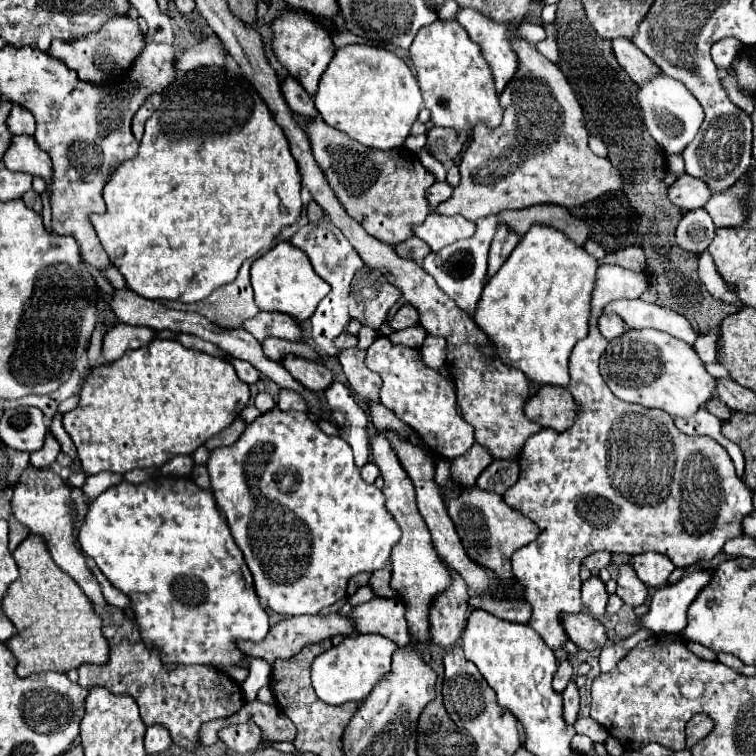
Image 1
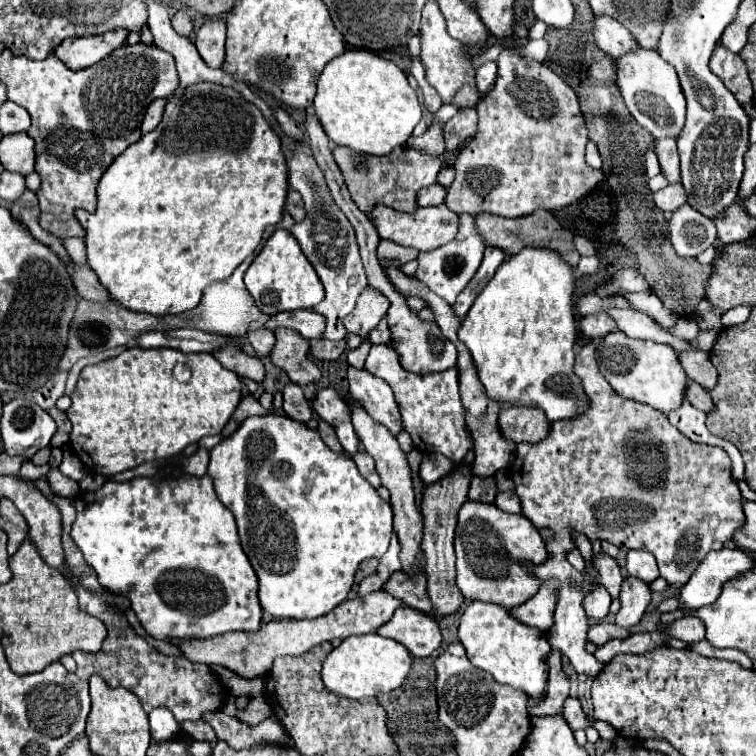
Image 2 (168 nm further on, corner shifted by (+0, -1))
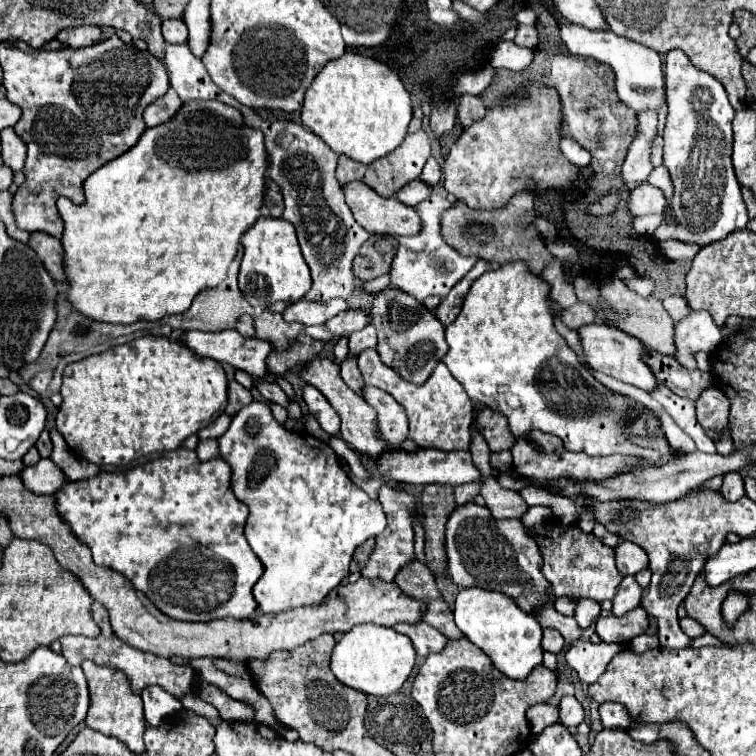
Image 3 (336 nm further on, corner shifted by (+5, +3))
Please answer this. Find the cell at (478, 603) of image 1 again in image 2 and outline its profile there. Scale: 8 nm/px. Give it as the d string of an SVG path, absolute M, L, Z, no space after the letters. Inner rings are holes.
M549 582L549 584L543 584L533 598L509 610L509 614L513 614L519 622L527 626L547 632L553 626L555 602L557 602L557 582Z

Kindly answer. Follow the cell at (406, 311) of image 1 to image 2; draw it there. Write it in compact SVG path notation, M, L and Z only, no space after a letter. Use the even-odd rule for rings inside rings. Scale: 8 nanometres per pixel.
M383 318L377 328L369 334L369 340L373 344L387 344L391 340L391 330L389 330L389 324L387 324L387 318Z

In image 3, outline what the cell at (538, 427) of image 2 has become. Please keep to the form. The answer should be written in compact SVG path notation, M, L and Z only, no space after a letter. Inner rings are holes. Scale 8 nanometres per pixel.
M486 408L480 412L480 416L476 412L472 428L474 428L474 432L480 432L484 436L490 452L510 450L512 444L516 442L516 438L512 438L512 434L508 430L506 418L502 414L486 410Z

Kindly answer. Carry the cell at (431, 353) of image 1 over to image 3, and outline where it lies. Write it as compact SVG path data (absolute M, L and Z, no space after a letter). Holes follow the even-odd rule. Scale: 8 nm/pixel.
M386 288L374 298L374 306L370 308L372 324L378 330L378 346L376 352L380 354L382 362L398 372L404 380L412 384L424 384L432 374L434 366L444 358L448 352L448 344L444 338L444 326L438 318L416 298L398 288Z

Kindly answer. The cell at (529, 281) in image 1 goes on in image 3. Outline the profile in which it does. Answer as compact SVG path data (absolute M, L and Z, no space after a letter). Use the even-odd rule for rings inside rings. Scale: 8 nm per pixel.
M512 262L498 270L484 272L468 290L458 318L446 328L448 352L442 362L450 374L464 386L474 404L486 406L508 418L508 428L514 438L528 438L532 430L554 434L566 450L584 452L588 456L624 454L644 462L658 462L660 452L634 444L632 436L646 436L646 418L630 418L630 406L624 396L602 386L590 370L586 370L566 340L554 330L554 320L548 310L550 286L536 274L530 274L524 262Z

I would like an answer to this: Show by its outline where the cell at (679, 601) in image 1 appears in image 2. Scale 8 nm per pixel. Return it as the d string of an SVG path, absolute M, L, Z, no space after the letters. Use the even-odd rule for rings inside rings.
M721 548L717 552L709 552L689 582L679 588L679 610L695 612L701 606L713 604L721 594L721 586L735 578L739 572L747 572L751 566L753 558L739 548Z

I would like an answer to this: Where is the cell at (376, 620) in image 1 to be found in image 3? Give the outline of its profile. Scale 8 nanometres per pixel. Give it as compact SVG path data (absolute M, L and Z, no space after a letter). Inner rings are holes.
M420 622L420 624L396 624L394 630L400 632L400 634L406 634L412 640L412 644L416 648L416 654L420 658L426 658L432 652L440 652L448 644L448 638L440 630L432 628L426 622Z

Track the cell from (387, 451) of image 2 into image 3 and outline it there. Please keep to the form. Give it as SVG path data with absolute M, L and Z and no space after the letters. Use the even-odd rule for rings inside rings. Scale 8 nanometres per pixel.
M316 356L316 358L312 358L312 362L308 362L308 364L300 370L300 376L302 376L302 380L304 380L306 384L312 384L314 388L318 388L318 390L328 398L328 402L332 404L332 408L338 412L338 416L340 416L340 420L342 420L342 424L340 424L340 436L342 436L342 440L344 440L346 444L350 444L352 448L356 448L358 452L362 452L362 454L366 454L366 456L370 456L370 458L376 458L380 452L386 452L386 450L388 450L386 444L380 442L380 440L376 438L376 434L374 434L374 432L376 432L376 424L374 424L374 420L376 420L376 410L374 410L362 396L358 396L356 392L352 392L352 390L344 384L344 380L340 378L340 366L338 366L336 362Z

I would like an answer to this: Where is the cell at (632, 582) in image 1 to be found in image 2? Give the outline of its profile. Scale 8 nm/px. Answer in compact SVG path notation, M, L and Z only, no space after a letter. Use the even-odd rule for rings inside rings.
M627 576L621 584L619 600L621 600L621 610L617 612L617 624L629 628L641 620L645 608L651 602L651 590L639 578Z

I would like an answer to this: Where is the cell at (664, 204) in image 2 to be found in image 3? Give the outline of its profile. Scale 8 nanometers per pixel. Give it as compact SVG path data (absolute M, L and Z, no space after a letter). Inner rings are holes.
M640 184L630 190L628 194L628 212L632 216L642 216L642 214L662 214L666 206L666 198L662 190L650 186L650 184Z

